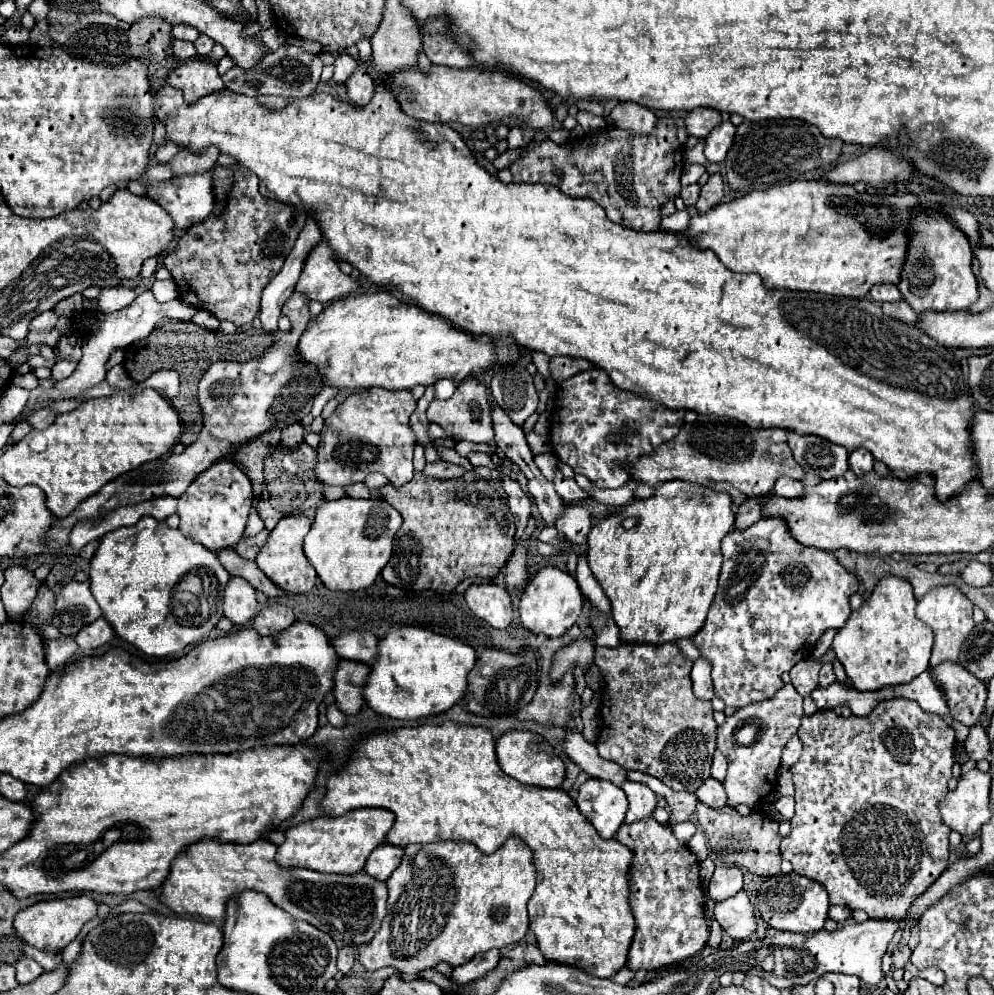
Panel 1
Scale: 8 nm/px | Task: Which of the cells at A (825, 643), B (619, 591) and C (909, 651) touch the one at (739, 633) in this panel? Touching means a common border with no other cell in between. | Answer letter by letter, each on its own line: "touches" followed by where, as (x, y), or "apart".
A: touches (819, 638)
B: touches (717, 584)
C: touches (846, 620)

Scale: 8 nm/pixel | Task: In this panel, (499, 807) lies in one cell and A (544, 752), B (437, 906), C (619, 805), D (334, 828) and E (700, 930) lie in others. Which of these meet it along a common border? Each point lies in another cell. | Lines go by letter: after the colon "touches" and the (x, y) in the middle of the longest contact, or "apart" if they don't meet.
A: touches (513, 777)
B: touches (491, 853)
C: touches (590, 822)
D: touches (365, 807)
E: touches (629, 895)

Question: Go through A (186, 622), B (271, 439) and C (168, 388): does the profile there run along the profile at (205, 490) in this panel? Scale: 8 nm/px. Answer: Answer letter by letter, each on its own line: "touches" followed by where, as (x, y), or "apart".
A: touches (195, 541)
B: touches (246, 476)
C: apart

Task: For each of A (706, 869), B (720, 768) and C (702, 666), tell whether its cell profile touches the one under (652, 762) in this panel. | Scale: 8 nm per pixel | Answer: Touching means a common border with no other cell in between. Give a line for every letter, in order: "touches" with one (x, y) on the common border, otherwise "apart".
A: apart
B: touches (711, 762)
C: touches (691, 686)

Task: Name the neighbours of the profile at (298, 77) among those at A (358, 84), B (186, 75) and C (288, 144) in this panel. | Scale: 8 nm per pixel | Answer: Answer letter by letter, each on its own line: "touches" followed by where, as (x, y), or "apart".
A: apart
B: touches (223, 82)
C: touches (240, 93)

